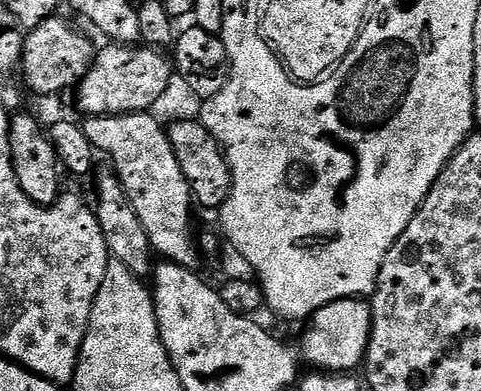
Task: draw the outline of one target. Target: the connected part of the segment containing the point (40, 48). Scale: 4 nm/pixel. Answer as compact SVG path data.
M60 17L48 18L27 31L24 40L24 54L18 66L21 71L24 69L25 84L36 94L60 94L67 86L75 87L92 67L94 49L91 40L78 27Z

